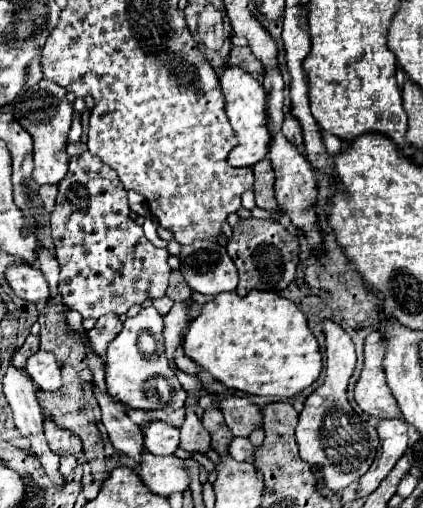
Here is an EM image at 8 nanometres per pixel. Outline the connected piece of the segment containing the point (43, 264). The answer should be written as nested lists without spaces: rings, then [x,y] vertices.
[[[41,246],[37,250],[37,262],[39,262],[39,270],[43,272],[43,276],[47,278],[49,282],[49,300],[55,300],[59,296],[59,264],[57,264],[57,258],[51,254],[51,250],[47,250],[45,246]]]

